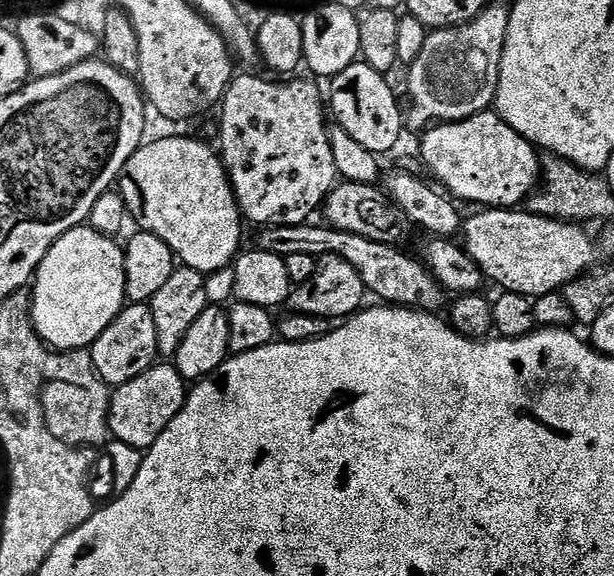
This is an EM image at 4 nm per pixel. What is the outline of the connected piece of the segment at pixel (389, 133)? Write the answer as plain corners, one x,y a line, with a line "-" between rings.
358,59
351,67
339,71
339,75
332,78
330,85
333,86
327,89
327,105
336,128
347,131
359,147
378,155
391,152
401,141
401,105
389,80
386,74

